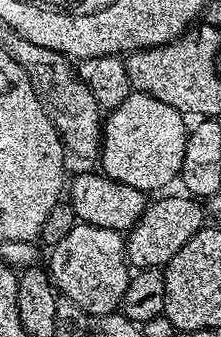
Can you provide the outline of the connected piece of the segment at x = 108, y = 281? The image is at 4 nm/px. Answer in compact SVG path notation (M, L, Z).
M76 222L69 237L65 237L65 241L61 241L56 247L50 248L49 255L51 255L49 274L56 288L61 292L62 298L71 300L79 306L80 311L85 311L89 315L110 315L120 310L129 278L127 248L124 236L120 232Z

